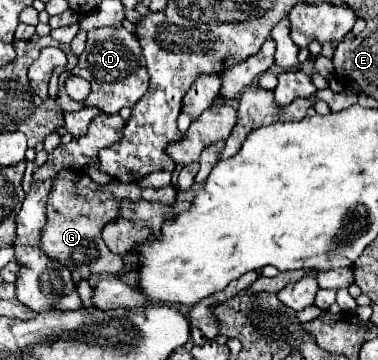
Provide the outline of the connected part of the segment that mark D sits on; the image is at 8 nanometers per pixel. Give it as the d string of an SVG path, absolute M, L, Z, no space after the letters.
M99 27L91 29L87 37L87 47L79 55L79 63L73 69L73 75L79 75L91 83L91 93L85 101L73 101L65 91L65 73L59 79L59 105L63 111L79 111L85 105L93 105L103 113L119 113L123 107L133 107L149 87L149 73L141 55L141 45L137 37L121 27Z

